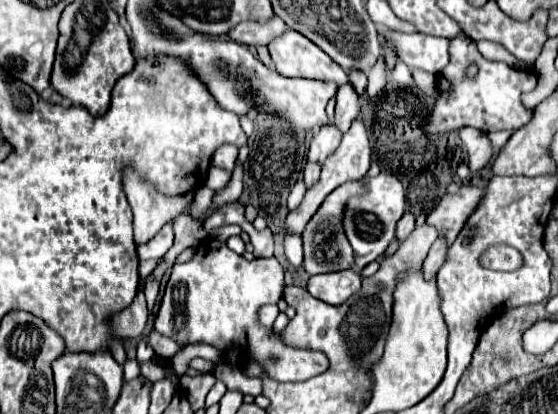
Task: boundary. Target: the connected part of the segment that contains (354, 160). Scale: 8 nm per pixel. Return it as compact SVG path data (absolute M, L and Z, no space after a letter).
M355 118L355 122L351 124L349 132L343 136L341 146L339 146L339 148L335 150L335 154L333 154L331 158L327 158L327 162L323 164L319 182L317 182L311 190L307 190L307 194L305 194L301 206L299 206L297 210L289 212L289 216L287 216L287 220L285 220L285 236L287 236L287 234L297 234L297 236L301 236L303 230L305 230L305 226L307 226L307 222L309 222L311 216L319 210L319 206L323 204L323 200L327 198L327 194L331 194L337 186L341 186L341 184L345 184L345 182L353 182L353 180L365 178L369 166L371 166L369 134L367 134L367 130L365 130L365 126L363 126L363 120L361 120L361 118Z

